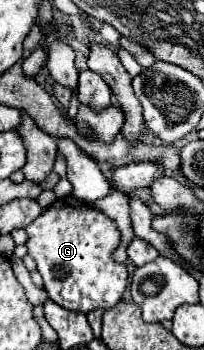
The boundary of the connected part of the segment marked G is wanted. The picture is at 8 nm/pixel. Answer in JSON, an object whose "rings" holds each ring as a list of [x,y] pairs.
{"rings":[[[69,195],[47,207],[25,231],[29,235],[29,255],[37,263],[51,301],[79,313],[91,313],[95,309],[107,311],[121,301],[129,271],[125,263],[115,259],[119,229],[105,213]]]}

